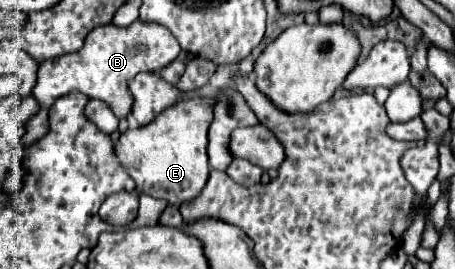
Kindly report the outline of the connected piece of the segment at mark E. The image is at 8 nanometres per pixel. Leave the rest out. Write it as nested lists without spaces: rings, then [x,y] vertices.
[[[215,99],[177,101],[149,125],[121,133],[113,149],[141,193],[165,199],[169,205],[177,207],[199,195],[209,177],[207,129],[211,125],[211,103],[215,103]]]

